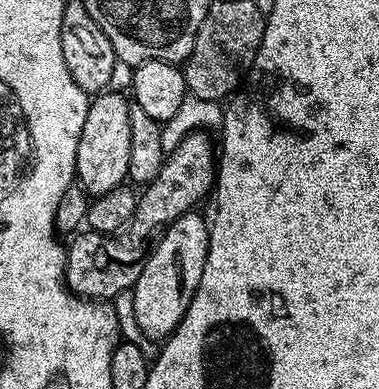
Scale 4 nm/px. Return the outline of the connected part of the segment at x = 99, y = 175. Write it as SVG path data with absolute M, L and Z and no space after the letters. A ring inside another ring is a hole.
M116 89L101 91L88 104L86 125L82 125L82 137L78 137L76 154L76 179L79 186L95 197L110 193L128 179L130 165L130 103Z

